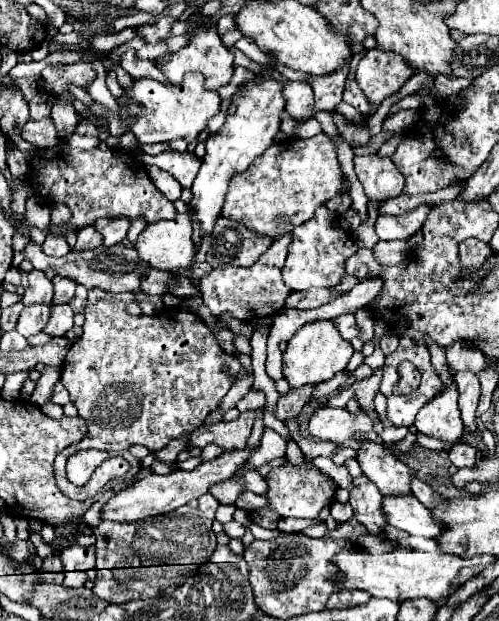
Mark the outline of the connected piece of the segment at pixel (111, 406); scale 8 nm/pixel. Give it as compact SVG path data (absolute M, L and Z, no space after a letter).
M89 290L89 298L85 304L85 324L83 336L73 342L67 352L63 364L61 384L67 388L71 402L77 406L79 416L87 420L87 434L83 440L65 448L55 458L55 476L57 486L75 500L93 498L107 482L123 476L129 470L129 464L123 456L107 458L91 476L85 486L75 486L67 480L65 464L73 452L87 449L98 450L125 450L133 444L143 444L149 450L157 452L167 446L173 438L181 434L197 430L205 416L219 406L219 402L229 391L233 378L237 374L222 374L225 367L230 368L235 358L225 354L217 344L215 337L207 338L205 322L187 310L161 310L153 316L131 316L127 306L135 300L131 292L121 294L105 294L105 290Z

